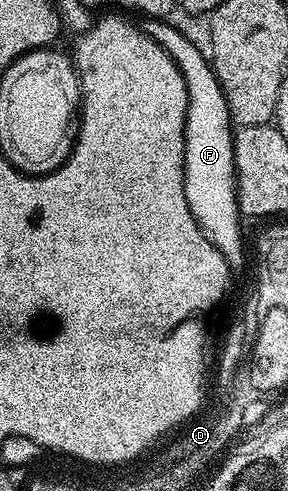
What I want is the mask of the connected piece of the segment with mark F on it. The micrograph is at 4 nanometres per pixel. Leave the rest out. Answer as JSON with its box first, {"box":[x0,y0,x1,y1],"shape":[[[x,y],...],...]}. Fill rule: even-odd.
{"box":[142,17,249,273],"shape":[[[150,17],[142,20],[143,31],[177,65],[181,77],[185,77],[185,89],[187,90],[187,116],[185,117],[185,149],[183,150],[183,180],[185,181],[185,201],[189,201],[189,209],[197,221],[197,225],[209,237],[209,241],[225,257],[225,261],[235,273],[239,273],[243,266],[249,261],[249,251],[243,248],[243,223],[244,220],[239,214],[239,202],[235,192],[235,158],[233,157],[233,145],[235,137],[233,134],[233,124],[229,105],[225,101],[225,93],[221,93],[221,85],[217,81],[214,69],[211,68],[210,58],[186,35],[183,31],[178,31],[173,24],[167,23],[166,18],[152,19]]]}

